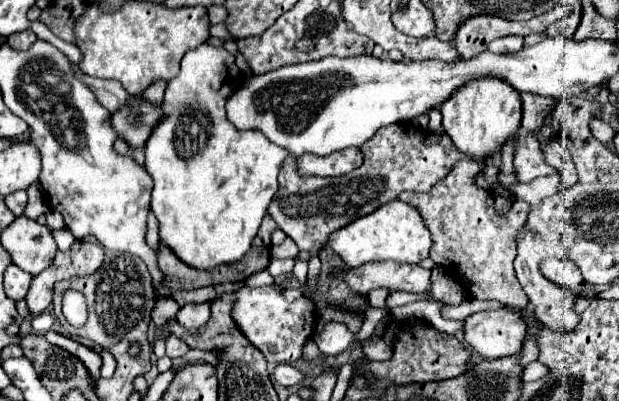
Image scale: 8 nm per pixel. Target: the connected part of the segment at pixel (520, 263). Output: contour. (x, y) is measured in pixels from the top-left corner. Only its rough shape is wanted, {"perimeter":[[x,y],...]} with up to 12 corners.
{"perimeter":[[527,225],[517,235],[515,273],[537,319],[573,331],[569,289],[541,275],[543,241]]}

